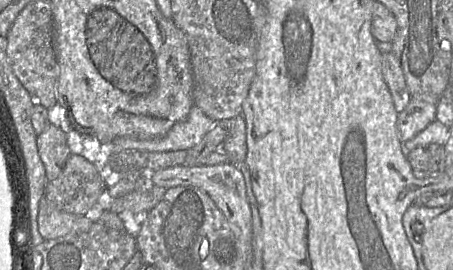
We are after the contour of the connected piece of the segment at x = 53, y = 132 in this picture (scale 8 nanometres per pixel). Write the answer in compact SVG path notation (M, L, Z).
M51 123L37 136L37 145L46 168L47 181L53 181L62 173L71 155L67 133L58 125Z

